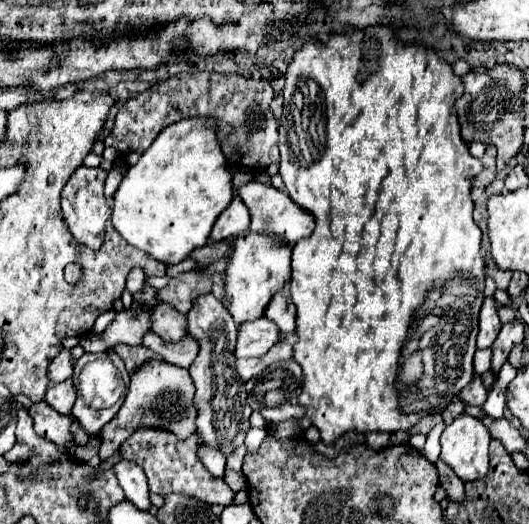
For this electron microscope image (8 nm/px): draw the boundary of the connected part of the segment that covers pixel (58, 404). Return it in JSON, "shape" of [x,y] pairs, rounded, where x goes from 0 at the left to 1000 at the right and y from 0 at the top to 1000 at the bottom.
{"shape":[[[127,721],[127,725],[112,729],[112,733],[93,737],[93,744],[85,752],[85,767],[96,779],[104,779],[108,786],[115,786],[115,790],[134,790],[142,756],[146,756],[146,740],[142,740],[138,725]]]}

